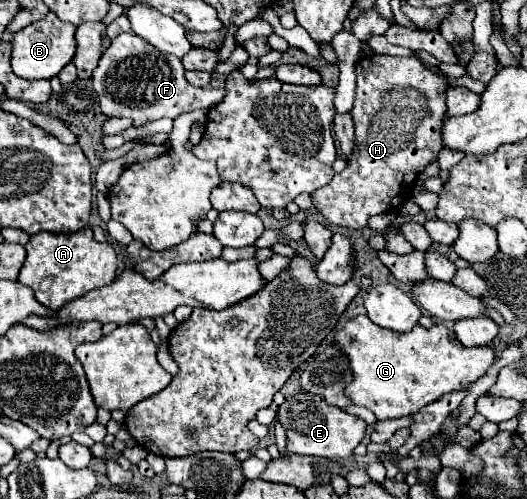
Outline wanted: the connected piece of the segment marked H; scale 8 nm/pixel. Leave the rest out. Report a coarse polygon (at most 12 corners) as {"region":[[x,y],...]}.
{"region":[[356,64],[356,140],[312,192],[336,226],[396,210],[442,150],[446,80]]}

